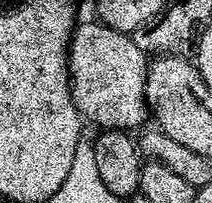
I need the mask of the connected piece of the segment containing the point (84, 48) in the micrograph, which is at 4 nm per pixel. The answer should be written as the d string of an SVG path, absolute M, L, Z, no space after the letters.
M100 20L82 21L69 39L69 91L86 123L94 122L97 128L132 131L132 126L147 118L145 105L145 71L147 56L134 44L132 37L124 30L112 30Z

